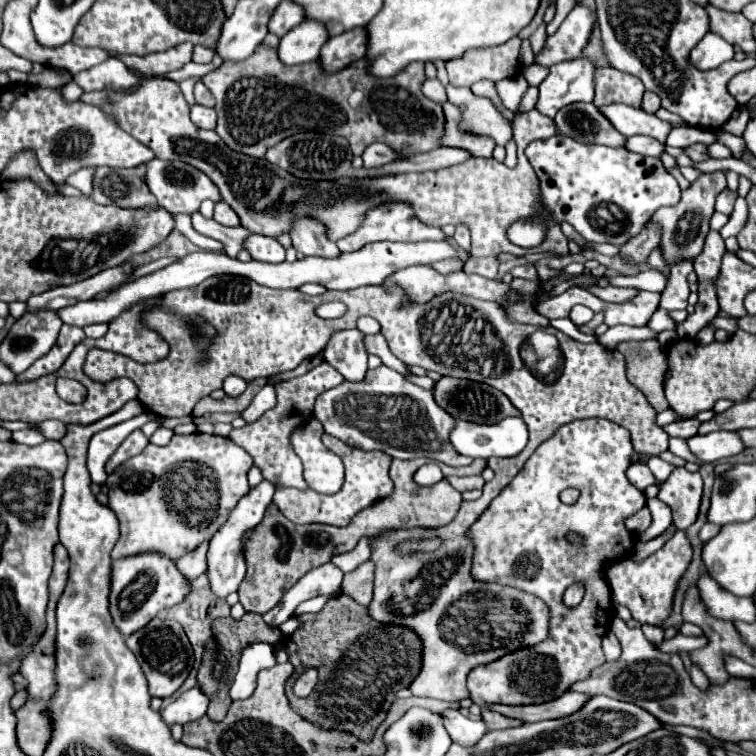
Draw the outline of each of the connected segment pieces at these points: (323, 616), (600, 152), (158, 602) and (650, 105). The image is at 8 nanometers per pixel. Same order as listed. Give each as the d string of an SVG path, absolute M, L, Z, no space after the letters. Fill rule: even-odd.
M338 595L320 613L304 613L298 619L302 627L286 641L288 661L294 665L294 675L286 683L290 707L320 729L348 731L362 743L368 743L376 727L384 721L390 703L396 699L396 691L408 687L418 675L420 639L404 627L370 619L366 607L348 595ZM308 667L316 667L320 679L314 691L300 699L290 689L296 677Z
M560 135L532 141L526 147L526 157L540 179L542 205L550 213L552 221L570 223L590 243L612 243L620 247L640 233L640 229L650 221L654 211L658 211L660 207L672 207L680 201L680 187L658 157L636 155L628 149L582 145L574 139Z
M144 553L118 559L112 563L112 583L110 583L112 623L124 637L128 637L138 629L142 629L148 621L152 621L160 611L180 603L188 591L190 591L188 583L176 569L176 565L158 553Z
M646 91L642 99L642 109L648 113L656 113L660 109L660 97L654 91Z

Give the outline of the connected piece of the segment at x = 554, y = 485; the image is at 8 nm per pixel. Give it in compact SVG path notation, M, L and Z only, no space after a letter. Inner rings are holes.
M604 419L572 421L560 427L550 439L540 443L540 447L522 467L522 471L500 491L500 495L490 503L484 515L480 515L480 519L468 529L468 539L472 539L474 547L472 577L476 581L500 583L532 593L542 599L550 609L550 631L544 641L532 647L524 647L520 651L512 651L498 661L474 667L468 673L470 699L480 707L484 707L486 703L532 705L552 701L564 695L574 683L584 681L596 667L606 661L600 641L606 631L610 631L614 619L614 605L608 583L604 579L604 565L608 565L612 559L626 559L634 553L636 535L624 527L624 521L646 505L644 493L638 491L626 479L632 451L632 439L626 427ZM566 487L574 487L580 491L580 499L574 505L564 505L558 499L560 491ZM570 531L580 533L584 537L584 543L570 545L566 541L566 533ZM574 581L586 583L586 595L580 605L568 607L564 605L562 597Z

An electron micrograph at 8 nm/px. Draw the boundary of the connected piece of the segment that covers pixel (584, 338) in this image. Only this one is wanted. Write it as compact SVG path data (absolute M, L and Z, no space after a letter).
M569 318L552 319L550 321L550 325L568 335L569 337L572 337L576 341L582 343L595 343L597 341L595 335L584 335L582 332L580 332Z

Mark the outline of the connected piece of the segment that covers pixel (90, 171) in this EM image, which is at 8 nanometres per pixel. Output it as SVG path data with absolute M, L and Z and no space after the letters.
M96 167L80 169L80 171L76 171L74 175L70 175L70 177L66 179L66 183L72 185L72 187L76 187L76 189L80 189L80 191L86 193L86 195L90 195L90 193L92 193L92 179L94 179L94 173L96 173Z

